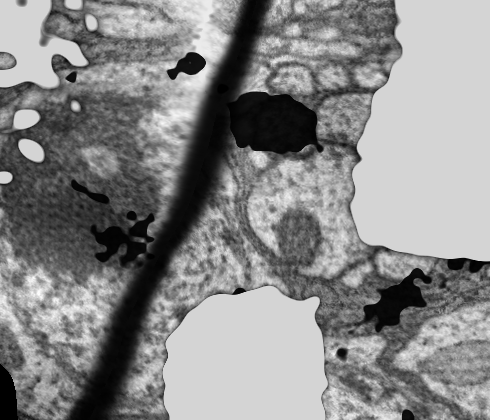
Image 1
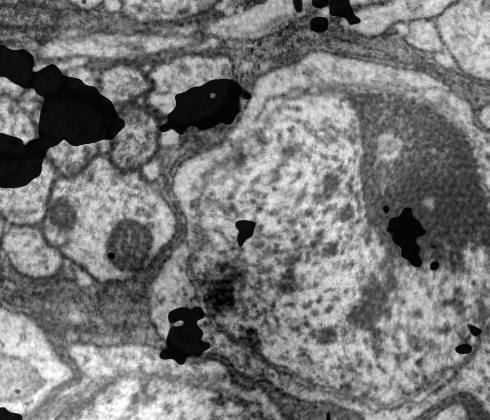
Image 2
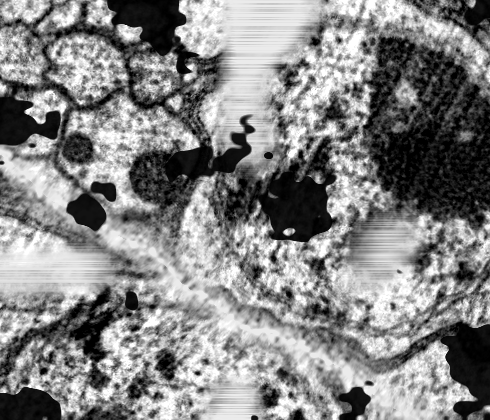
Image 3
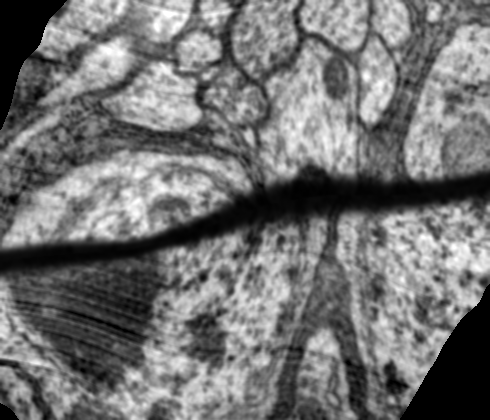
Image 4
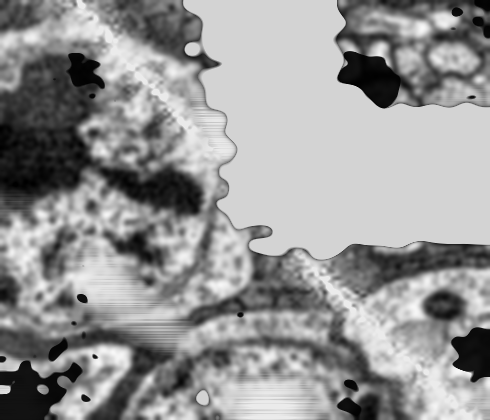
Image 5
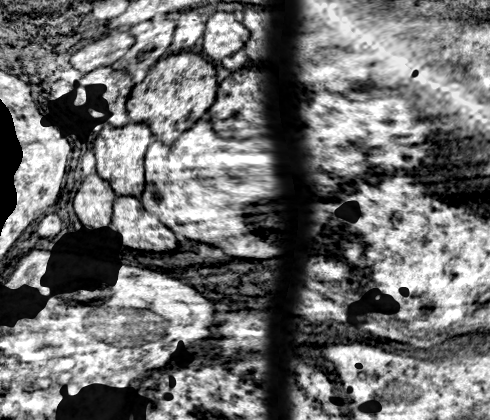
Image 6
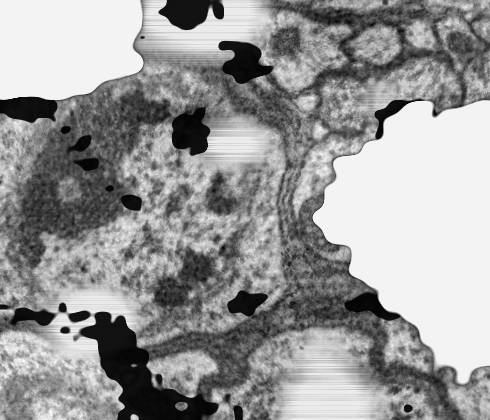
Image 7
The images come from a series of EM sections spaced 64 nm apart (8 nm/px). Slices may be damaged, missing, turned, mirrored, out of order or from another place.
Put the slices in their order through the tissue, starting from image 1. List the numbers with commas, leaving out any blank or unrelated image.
1, 2, 3, 4, 5, 6, 7

